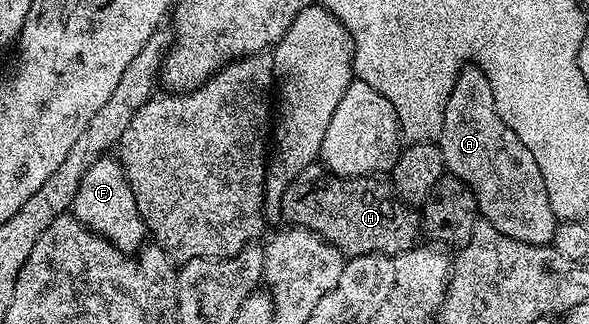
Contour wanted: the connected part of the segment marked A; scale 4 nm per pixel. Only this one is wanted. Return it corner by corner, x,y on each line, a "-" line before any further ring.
468,64
460,70
453,84
453,92
449,92
449,100
445,104
443,127
437,144
443,153
444,167
471,189
479,205
480,215
490,226
497,228
497,232
513,240
533,244
536,248
554,243
557,219
553,212
553,204
549,204
549,192
545,188
541,168
537,168
533,152
529,152
529,148
525,148
525,144
517,140
517,132
513,132
513,128
509,128
505,120
501,120
497,104
493,100
493,88
479,66

